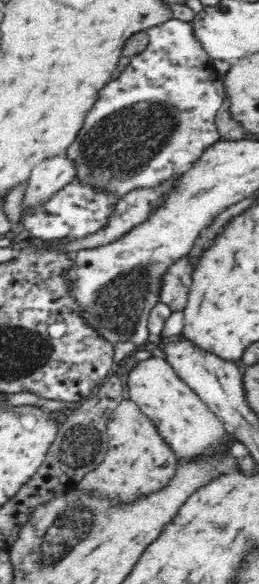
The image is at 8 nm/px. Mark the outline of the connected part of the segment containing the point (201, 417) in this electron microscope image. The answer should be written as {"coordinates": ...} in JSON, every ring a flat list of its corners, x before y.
{"coordinates":[[151,355,146,360,138,361,134,368,128,373,127,390,129,398,135,401,142,413,148,416,150,421,160,429,160,435,168,441,168,445,174,449,178,459,190,459,190,457,202,457,208,453,217,453,218,447,224,443,229,433,226,431,220,418,206,405,196,392,193,392,180,377,176,376,173,367,160,357]]}

